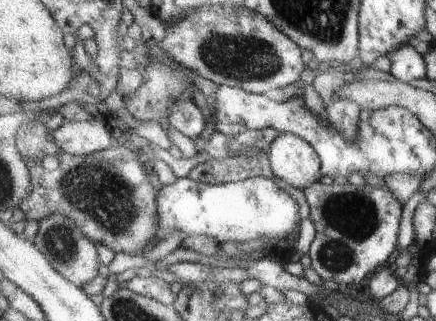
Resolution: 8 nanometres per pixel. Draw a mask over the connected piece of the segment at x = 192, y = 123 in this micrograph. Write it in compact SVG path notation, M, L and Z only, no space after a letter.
M172 102L170 110L172 111L170 125L183 136L195 141L206 133L207 117L193 102L180 104L174 112Z

